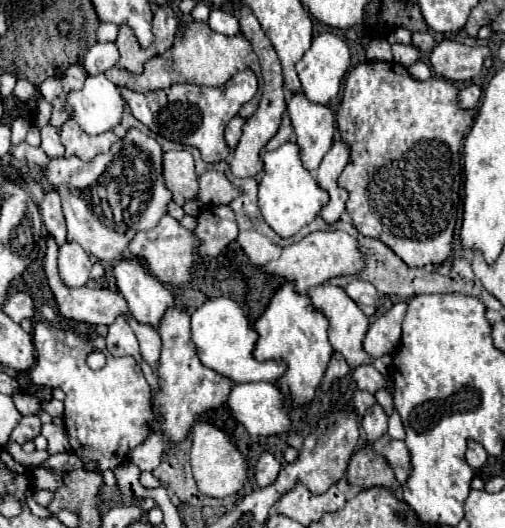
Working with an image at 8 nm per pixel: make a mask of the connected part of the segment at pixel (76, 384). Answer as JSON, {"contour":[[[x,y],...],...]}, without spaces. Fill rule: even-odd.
{"contour":[[[39,321],[33,327],[35,365],[29,371],[29,379],[35,385],[59,387],[65,393],[65,431],[69,437],[71,453],[81,459],[83,465],[95,463],[97,471],[107,471],[123,465],[129,453],[141,445],[153,425],[151,387],[133,357],[113,357],[105,349],[105,337],[89,339],[71,329],[57,329],[47,321]],[[99,349],[107,355],[107,365],[99,371],[89,369],[85,357],[89,351]]]}

